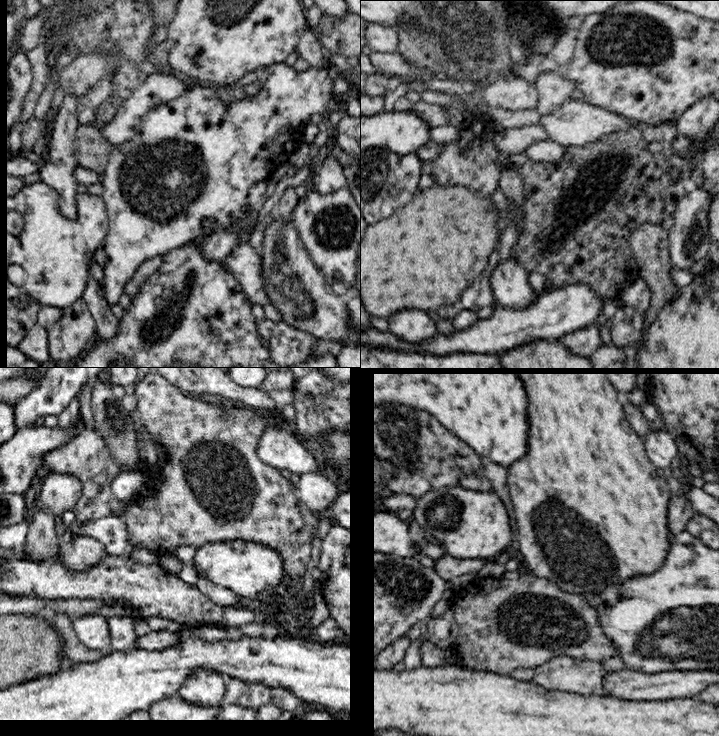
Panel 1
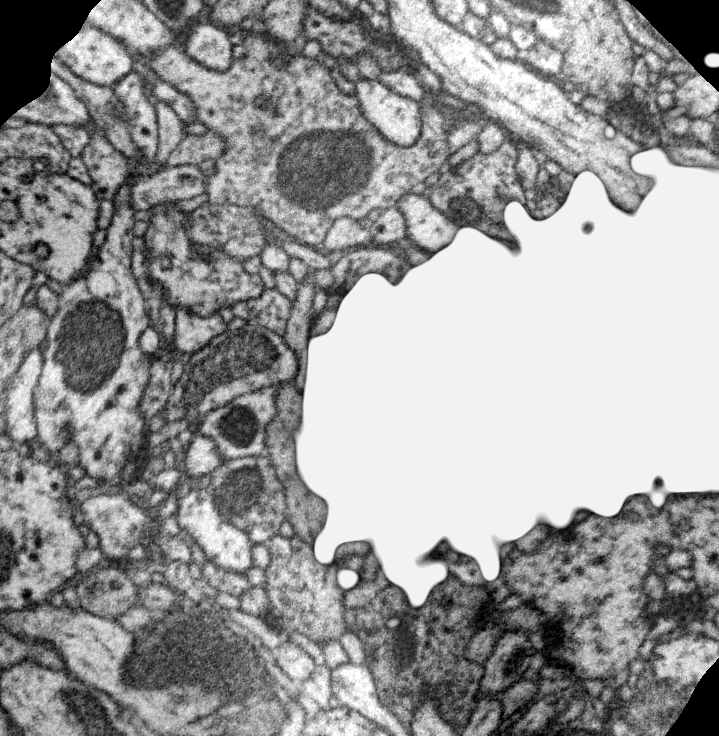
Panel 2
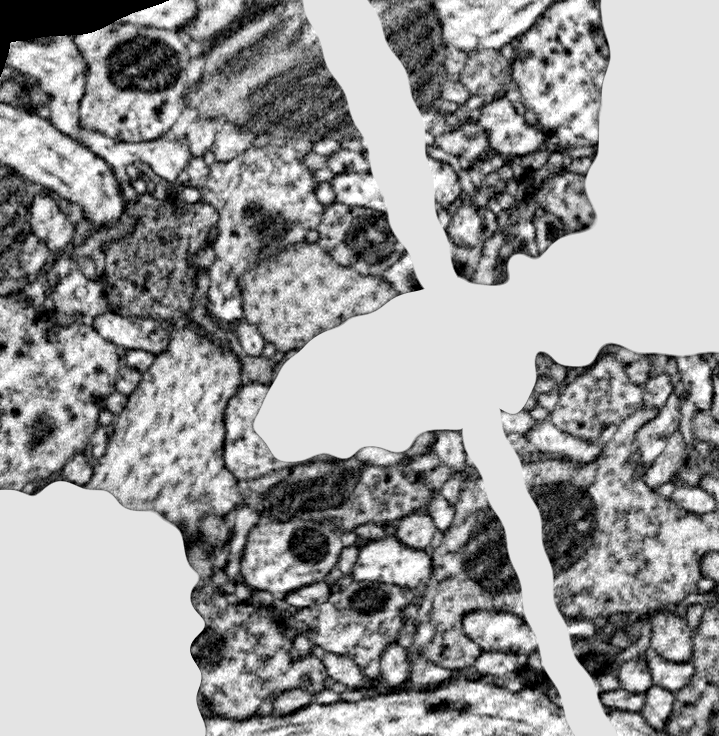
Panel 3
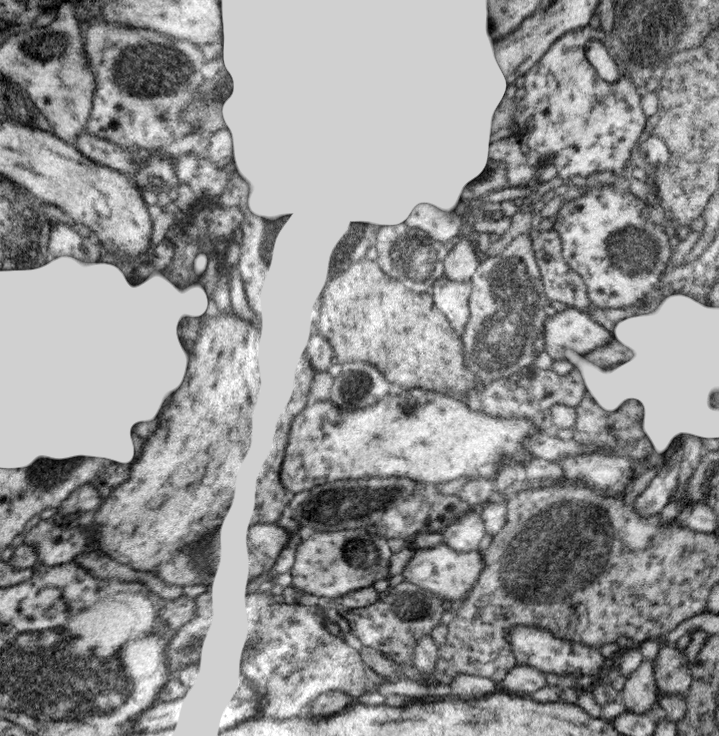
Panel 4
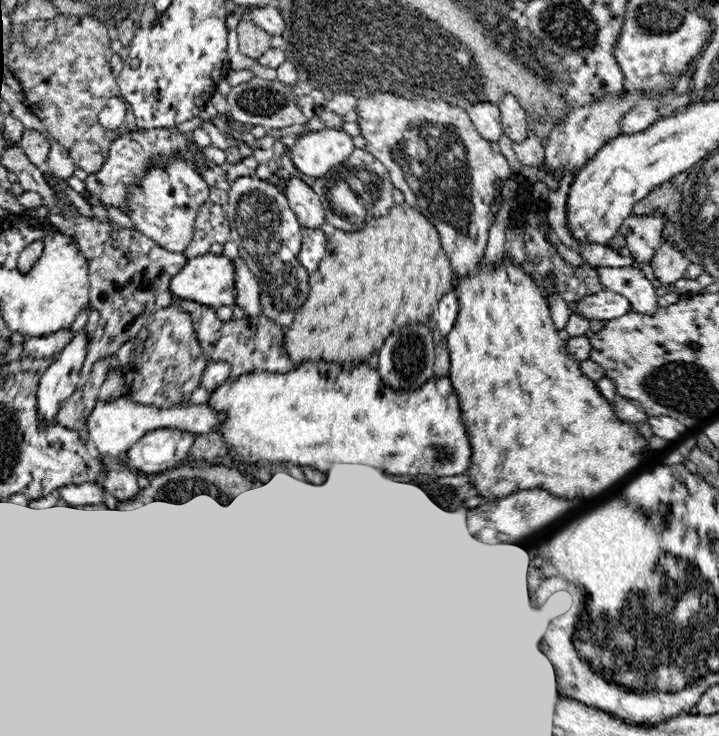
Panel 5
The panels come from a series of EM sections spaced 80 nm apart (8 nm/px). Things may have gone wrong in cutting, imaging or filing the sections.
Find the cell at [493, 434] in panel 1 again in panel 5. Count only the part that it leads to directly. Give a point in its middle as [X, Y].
[328, 420]

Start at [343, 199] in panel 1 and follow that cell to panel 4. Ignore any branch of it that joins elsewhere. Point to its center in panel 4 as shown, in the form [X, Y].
[451, 297]

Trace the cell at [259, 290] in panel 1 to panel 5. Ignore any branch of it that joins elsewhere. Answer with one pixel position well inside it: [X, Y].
[209, 279]

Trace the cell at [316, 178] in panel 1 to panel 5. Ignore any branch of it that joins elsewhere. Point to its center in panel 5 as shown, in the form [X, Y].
[305, 203]

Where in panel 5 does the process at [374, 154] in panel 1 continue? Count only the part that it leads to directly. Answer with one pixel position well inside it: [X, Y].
[346, 198]

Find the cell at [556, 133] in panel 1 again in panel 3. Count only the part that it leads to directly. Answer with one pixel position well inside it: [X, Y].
[168, 160]

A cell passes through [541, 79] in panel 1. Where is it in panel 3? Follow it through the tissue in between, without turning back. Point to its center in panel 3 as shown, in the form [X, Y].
[201, 134]

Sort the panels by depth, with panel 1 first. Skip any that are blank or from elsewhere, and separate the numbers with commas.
1, 2, 3, 4, 5

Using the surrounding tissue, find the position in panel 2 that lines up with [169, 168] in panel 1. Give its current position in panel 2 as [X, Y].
[87, 359]

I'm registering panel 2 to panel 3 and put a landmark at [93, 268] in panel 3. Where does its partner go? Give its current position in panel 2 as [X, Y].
[477, 647]

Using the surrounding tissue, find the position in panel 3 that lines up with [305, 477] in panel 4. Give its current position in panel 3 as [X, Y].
[254, 462]

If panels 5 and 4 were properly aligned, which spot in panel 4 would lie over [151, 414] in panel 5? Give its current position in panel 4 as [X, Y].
[625, 444]

